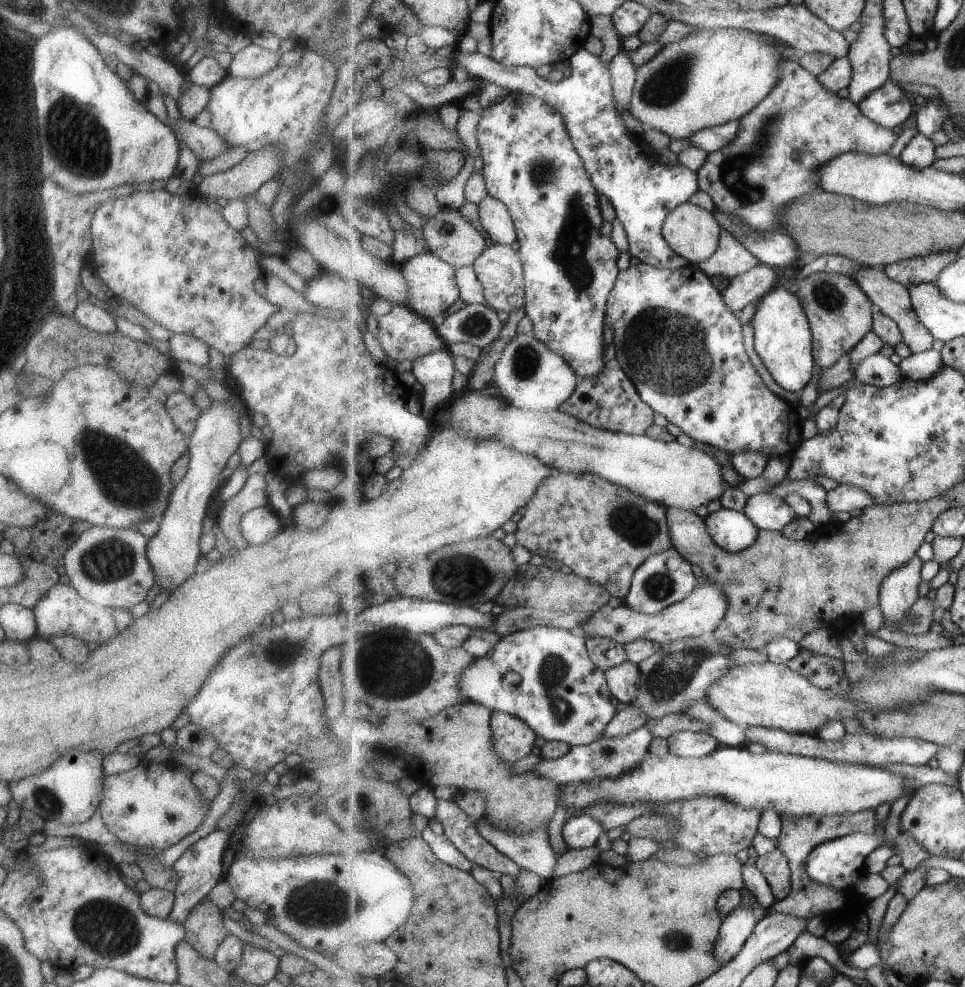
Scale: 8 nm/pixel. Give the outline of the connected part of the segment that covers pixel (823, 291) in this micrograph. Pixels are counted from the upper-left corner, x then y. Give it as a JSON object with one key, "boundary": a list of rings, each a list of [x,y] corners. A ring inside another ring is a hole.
{"boundary":[[[817,272],[809,275],[796,292],[802,308],[810,321],[814,337],[814,358],[821,370],[839,363],[847,352],[858,347],[859,342],[874,330],[875,305],[863,292],[858,282],[845,274]]]}

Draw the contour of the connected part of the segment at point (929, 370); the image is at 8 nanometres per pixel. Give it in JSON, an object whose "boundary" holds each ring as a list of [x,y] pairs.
{"boundary":[[[929,350],[901,359],[898,366],[901,368],[902,377],[927,382],[945,368],[945,362],[941,351]]]}

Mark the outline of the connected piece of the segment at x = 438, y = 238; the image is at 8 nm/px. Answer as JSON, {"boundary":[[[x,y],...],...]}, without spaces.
{"boundary":[[[443,209],[435,218],[429,220],[429,223],[423,228],[423,232],[429,242],[431,252],[457,269],[474,266],[477,258],[488,250],[486,237],[467,220],[467,216],[460,210]]]}

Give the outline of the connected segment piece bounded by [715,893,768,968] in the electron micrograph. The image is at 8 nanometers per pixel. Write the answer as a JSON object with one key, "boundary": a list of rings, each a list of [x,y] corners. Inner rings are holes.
{"boundary":[[[750,894],[750,901],[751,904],[748,905],[741,899],[739,906],[722,919],[721,936],[715,946],[715,958],[722,968],[739,955],[753,930],[768,915],[768,909],[757,900],[755,894]]]}

